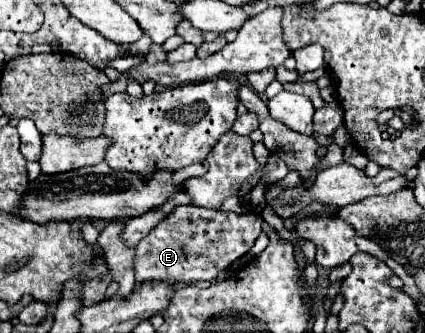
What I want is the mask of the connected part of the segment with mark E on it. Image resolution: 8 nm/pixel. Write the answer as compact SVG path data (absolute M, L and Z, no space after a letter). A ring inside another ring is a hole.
M177 206L175 212L171 212L163 222L159 222L137 246L137 258L135 258L135 278L137 282L147 282L147 280L167 280L171 284L177 282L211 282L217 278L221 270L231 266L235 260L245 256L257 236L261 234L261 216L243 212L219 212L219 210L209 210L209 208L199 208L199 206Z

